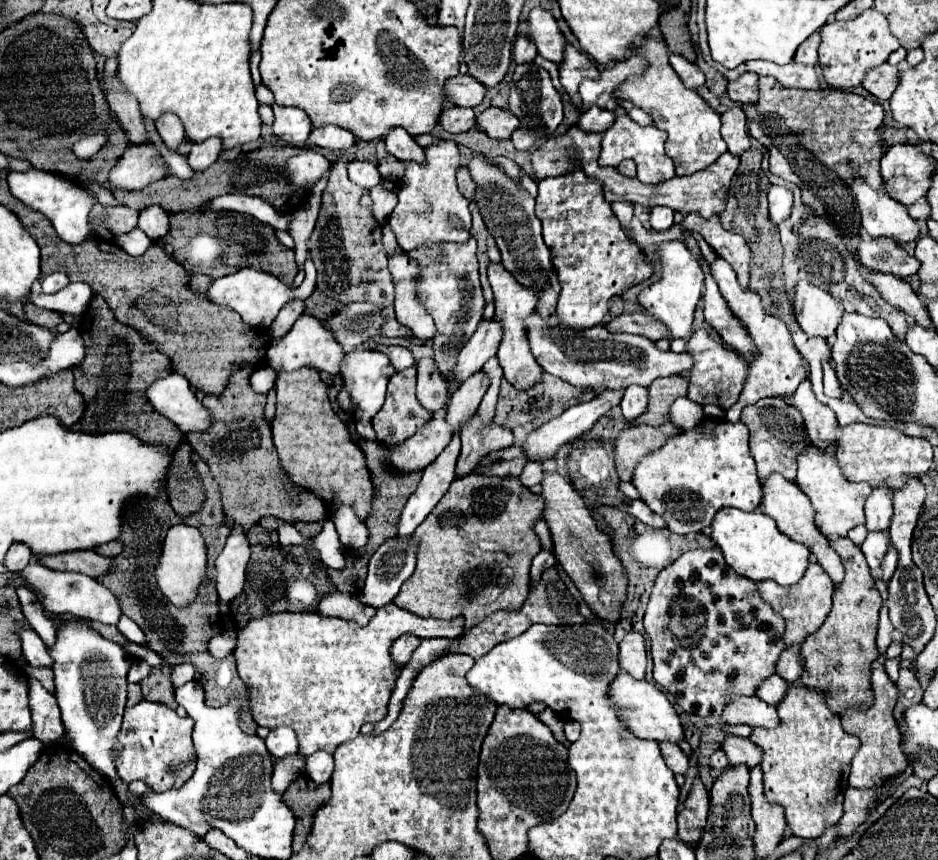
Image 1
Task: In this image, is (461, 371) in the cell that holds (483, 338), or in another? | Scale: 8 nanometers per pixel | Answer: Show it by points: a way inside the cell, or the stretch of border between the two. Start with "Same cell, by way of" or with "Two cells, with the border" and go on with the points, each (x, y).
Same cell, by way of (474, 353)

